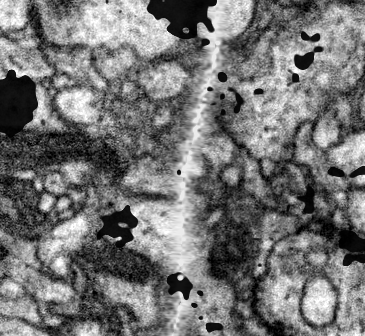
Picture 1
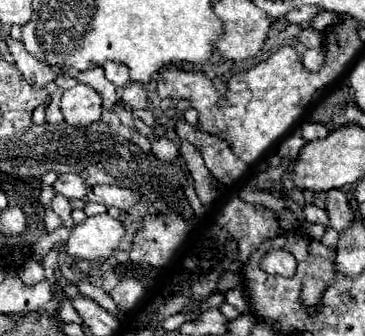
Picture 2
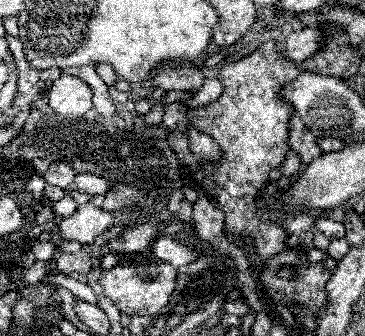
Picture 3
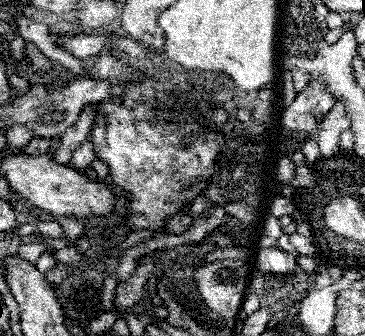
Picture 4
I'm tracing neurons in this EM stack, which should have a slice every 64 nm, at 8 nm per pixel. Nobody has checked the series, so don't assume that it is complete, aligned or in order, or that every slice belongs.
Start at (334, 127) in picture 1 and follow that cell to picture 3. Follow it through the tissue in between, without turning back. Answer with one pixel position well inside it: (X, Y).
(327, 145)

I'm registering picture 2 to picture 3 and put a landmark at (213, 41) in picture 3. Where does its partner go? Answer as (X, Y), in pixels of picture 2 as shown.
(226, 53)

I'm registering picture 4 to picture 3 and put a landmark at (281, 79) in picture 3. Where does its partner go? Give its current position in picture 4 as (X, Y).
(95, 81)

